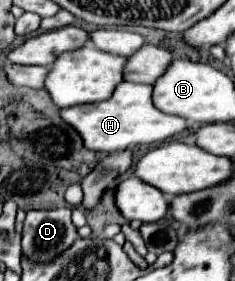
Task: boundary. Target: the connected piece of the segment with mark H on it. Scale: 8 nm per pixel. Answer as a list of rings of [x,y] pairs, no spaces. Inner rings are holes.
[[[121,82],[109,100],[65,108],[65,110],[61,110],[61,118],[81,134],[81,138],[89,150],[109,152],[109,154],[127,150],[127,148],[133,148],[139,144],[159,144],[167,138],[173,138],[173,136],[185,132],[189,128],[187,120],[181,116],[161,112],[153,104],[151,94],[153,94],[153,88],[147,84]]]

